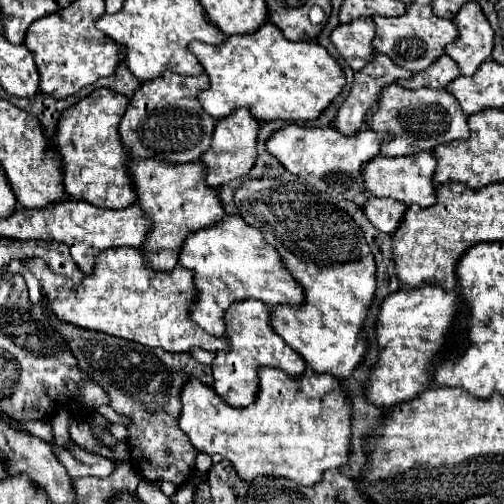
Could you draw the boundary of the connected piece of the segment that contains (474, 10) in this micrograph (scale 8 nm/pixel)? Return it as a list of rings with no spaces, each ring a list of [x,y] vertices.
[[[466,3],[454,19],[460,37],[446,47],[446,55],[458,61],[462,75],[474,75],[484,61],[492,59],[494,29],[478,3]]]

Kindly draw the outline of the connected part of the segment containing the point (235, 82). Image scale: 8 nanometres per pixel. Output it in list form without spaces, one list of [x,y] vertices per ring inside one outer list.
[[[272,23],[252,35],[228,37],[222,45],[192,41],[190,49],[210,77],[210,89],[200,95],[200,103],[214,119],[246,107],[258,121],[314,121],[346,85],[342,67],[322,45],[288,41]]]

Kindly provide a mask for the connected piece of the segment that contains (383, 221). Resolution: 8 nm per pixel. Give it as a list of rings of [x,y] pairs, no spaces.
[[[370,197],[366,201],[366,205],[362,207],[366,217],[370,219],[370,223],[384,231],[384,233],[394,233],[400,225],[400,221],[404,219],[404,213],[408,209],[406,203],[398,203],[394,199],[378,199],[378,197]]]

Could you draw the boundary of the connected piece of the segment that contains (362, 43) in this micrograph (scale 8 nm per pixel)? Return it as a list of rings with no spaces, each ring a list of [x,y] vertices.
[[[354,19],[352,23],[338,25],[330,39],[338,47],[340,55],[346,59],[346,63],[360,71],[366,63],[370,63],[374,49],[372,39],[376,35],[376,25],[372,19]]]

